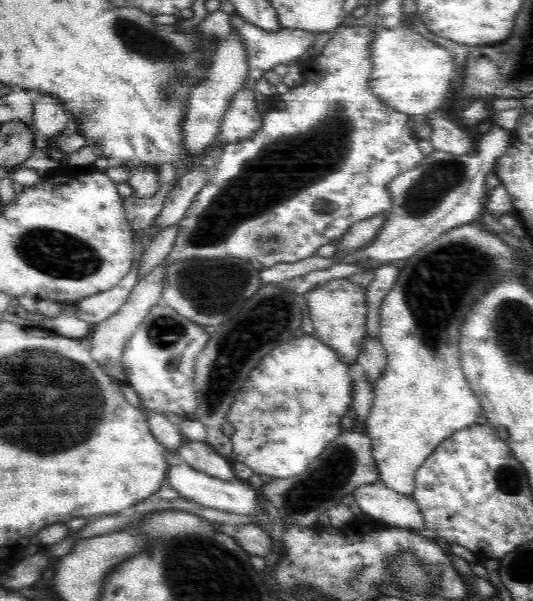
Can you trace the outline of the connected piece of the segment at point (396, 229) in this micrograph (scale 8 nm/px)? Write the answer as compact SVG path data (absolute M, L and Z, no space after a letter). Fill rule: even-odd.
M492 124L490 130L477 140L477 146L471 148L473 152L470 151L467 155L454 156L435 150L430 156L425 156L415 168L401 172L387 184L393 204L386 211L384 228L379 230L370 245L347 253L338 261L313 254L311 258L299 262L275 264L259 271L262 282L279 285L288 278L331 268L333 264L361 264L369 260L395 263L395 260L415 256L415 252L437 240L445 230L477 221L485 210L485 194L492 181L495 162L509 151L512 135L513 132Z

